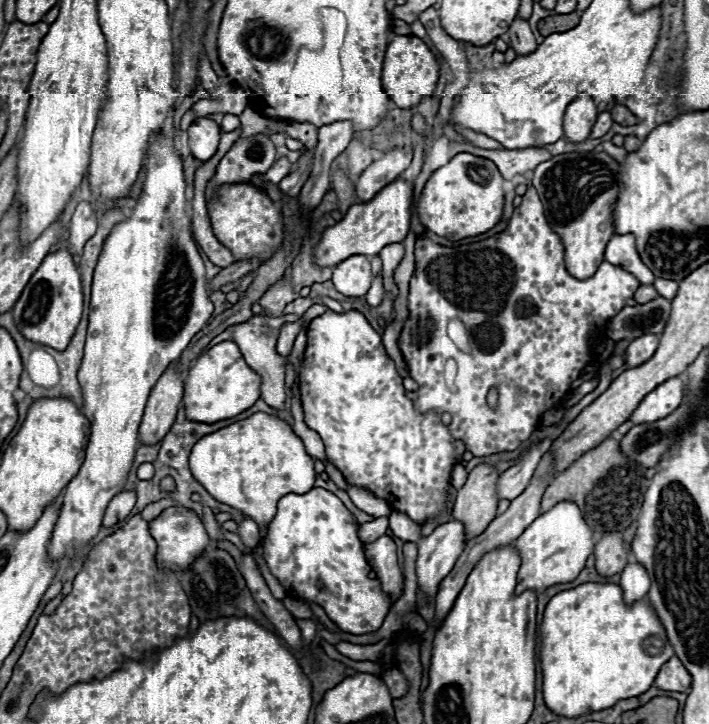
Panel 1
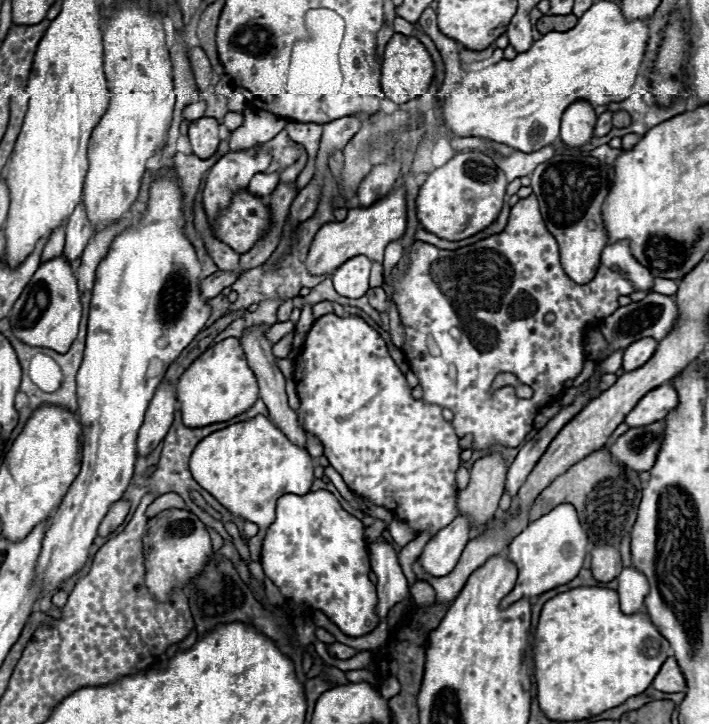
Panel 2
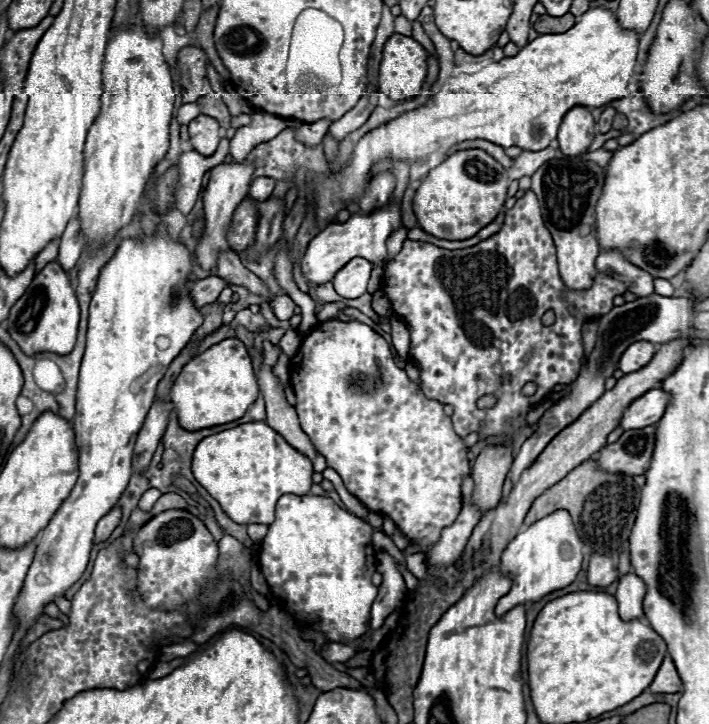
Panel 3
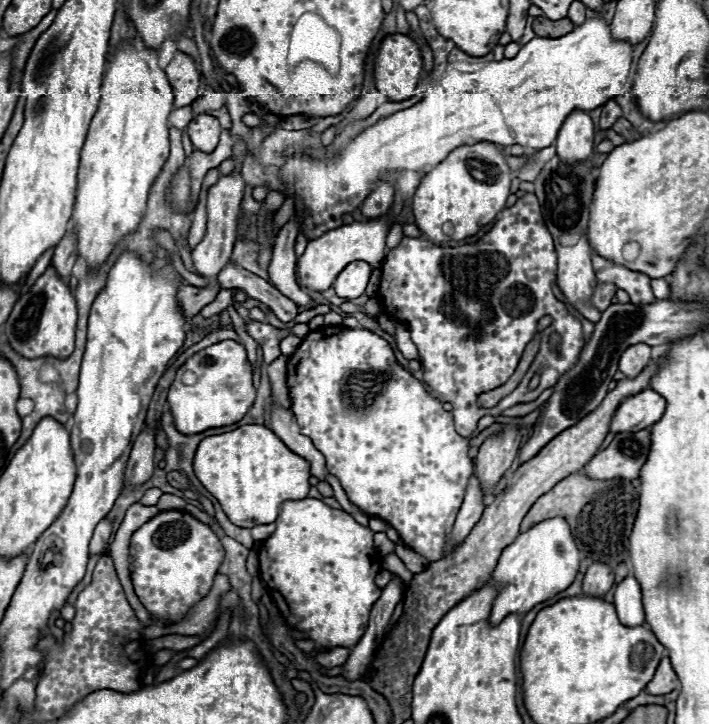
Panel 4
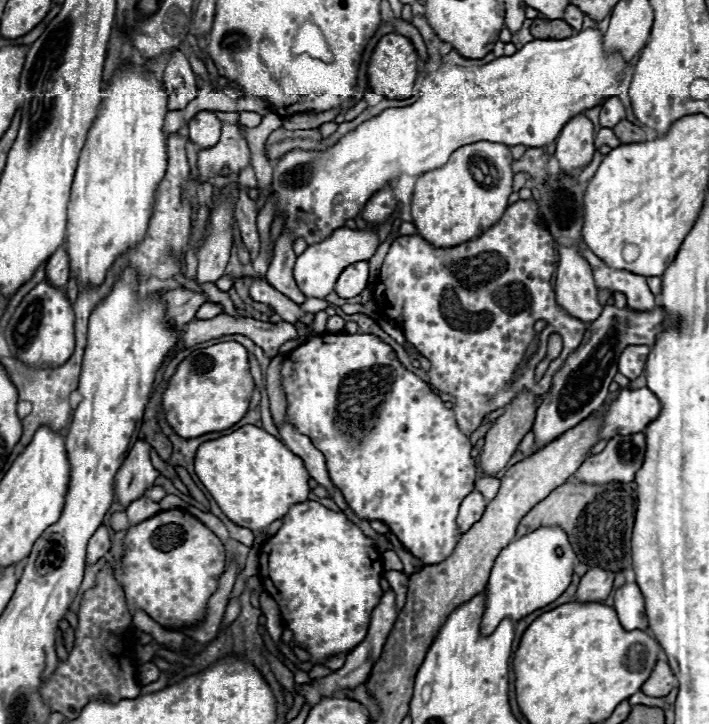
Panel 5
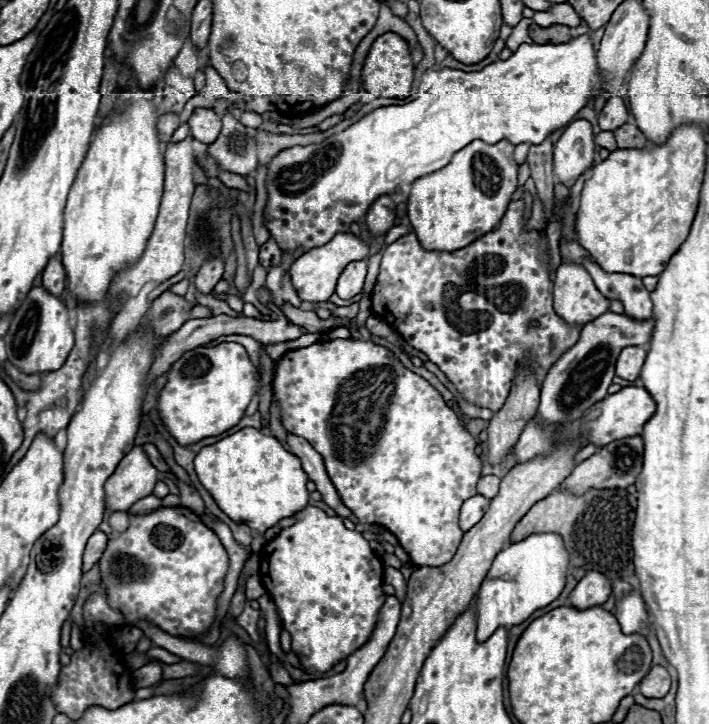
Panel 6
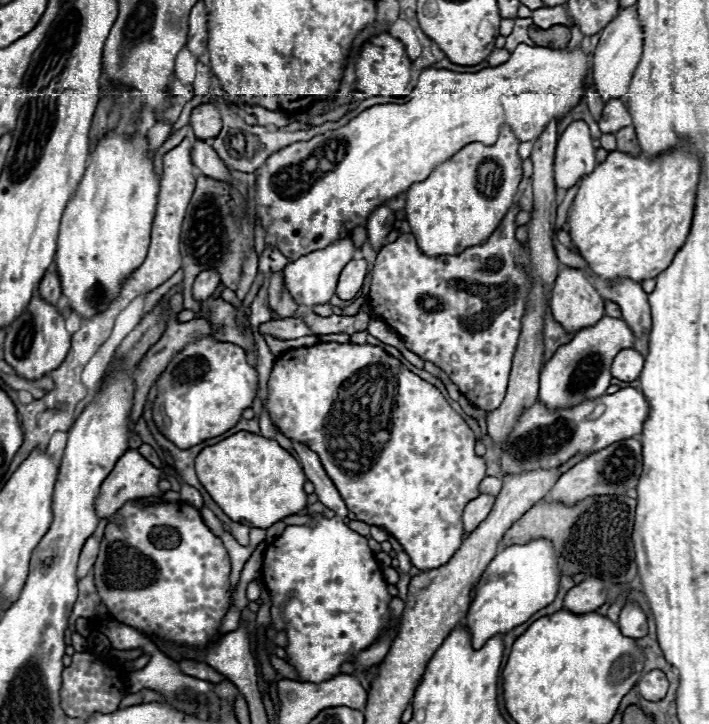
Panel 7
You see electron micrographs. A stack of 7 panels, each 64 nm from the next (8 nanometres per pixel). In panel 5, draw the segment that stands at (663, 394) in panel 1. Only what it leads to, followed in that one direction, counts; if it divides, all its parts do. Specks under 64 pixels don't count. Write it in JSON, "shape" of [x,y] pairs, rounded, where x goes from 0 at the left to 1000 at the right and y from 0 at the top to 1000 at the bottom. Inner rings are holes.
{"shape":[[[914,536],[877,539],[855,566],[846,605],[860,608],[869,599],[897,599],[925,580],[931,566],[931,552]]]}

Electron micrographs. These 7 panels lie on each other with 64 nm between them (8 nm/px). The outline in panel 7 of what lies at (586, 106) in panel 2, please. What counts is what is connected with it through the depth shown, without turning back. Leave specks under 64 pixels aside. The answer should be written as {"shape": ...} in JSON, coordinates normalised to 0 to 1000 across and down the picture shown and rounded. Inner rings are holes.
{"shape":[[[821,166],[807,169],[784,199],[781,215],[781,246],[784,257],[801,262],[810,257],[821,243],[832,240],[841,232],[838,221],[838,202],[829,171]]]}

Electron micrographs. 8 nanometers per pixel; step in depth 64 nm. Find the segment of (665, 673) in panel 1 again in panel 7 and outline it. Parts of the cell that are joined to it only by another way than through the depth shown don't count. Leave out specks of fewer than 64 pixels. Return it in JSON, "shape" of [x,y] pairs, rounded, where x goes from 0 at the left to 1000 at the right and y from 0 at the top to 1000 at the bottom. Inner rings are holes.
{"shape":[[[917,925],[914,931],[908,931],[900,942],[900,956],[906,959],[906,964],[911,967],[934,967],[942,956],[942,936],[934,925]]]}

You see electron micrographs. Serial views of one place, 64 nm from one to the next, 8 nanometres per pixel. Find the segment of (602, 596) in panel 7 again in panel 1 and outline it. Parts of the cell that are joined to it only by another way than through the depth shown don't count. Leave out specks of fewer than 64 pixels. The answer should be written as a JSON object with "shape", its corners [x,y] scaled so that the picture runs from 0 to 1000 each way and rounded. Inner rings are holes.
{"shape":[[[852,735],[838,757],[841,787],[849,796],[863,796],[880,787],[889,776],[889,757],[877,746],[877,735]]]}

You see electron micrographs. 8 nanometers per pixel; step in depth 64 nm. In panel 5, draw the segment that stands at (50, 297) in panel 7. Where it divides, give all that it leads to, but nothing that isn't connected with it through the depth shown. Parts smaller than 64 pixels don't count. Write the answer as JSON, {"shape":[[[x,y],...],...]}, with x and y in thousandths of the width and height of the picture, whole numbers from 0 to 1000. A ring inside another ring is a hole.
{"shape":[[[93,334],[68,356],[68,362],[65,362],[65,384],[79,398],[93,395],[93,390],[99,384],[99,354],[96,354]]]}

